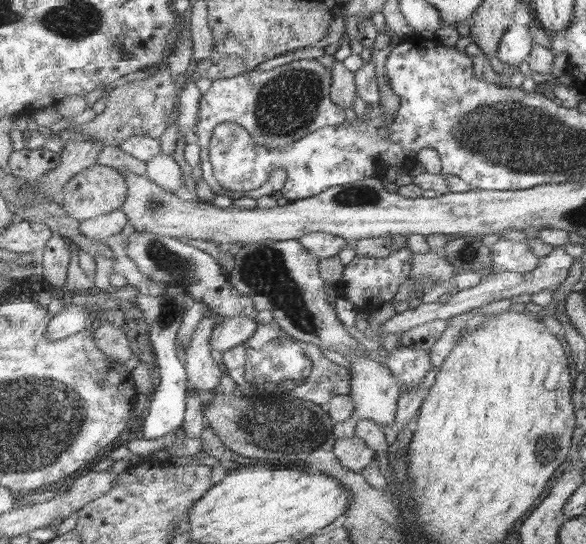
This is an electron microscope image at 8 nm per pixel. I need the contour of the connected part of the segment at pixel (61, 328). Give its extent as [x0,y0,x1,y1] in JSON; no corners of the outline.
[47,304,89,341]

